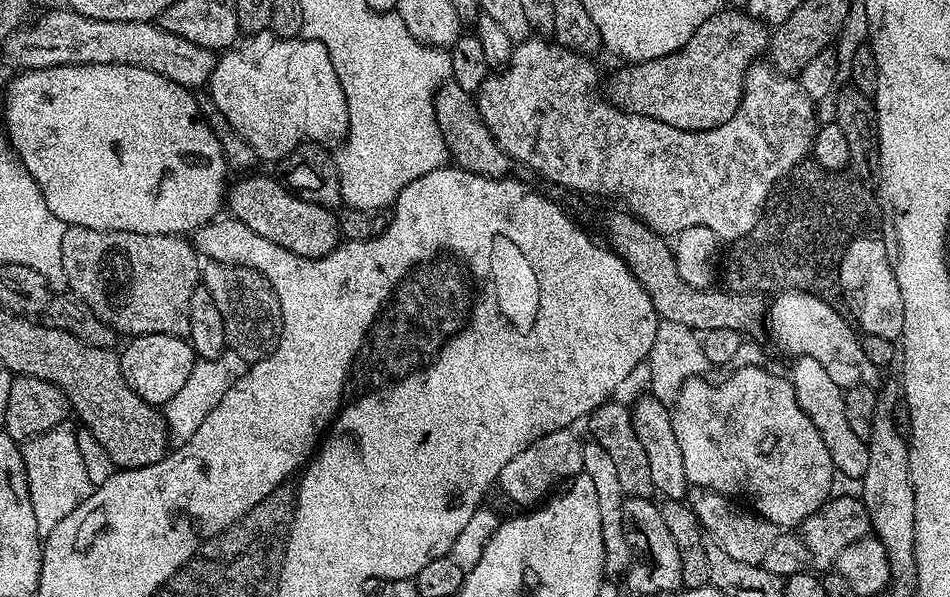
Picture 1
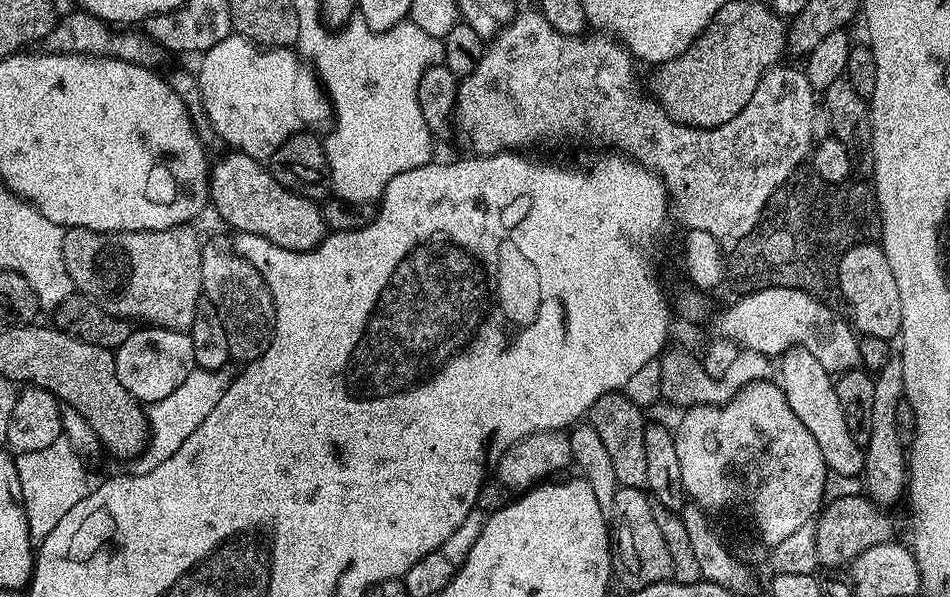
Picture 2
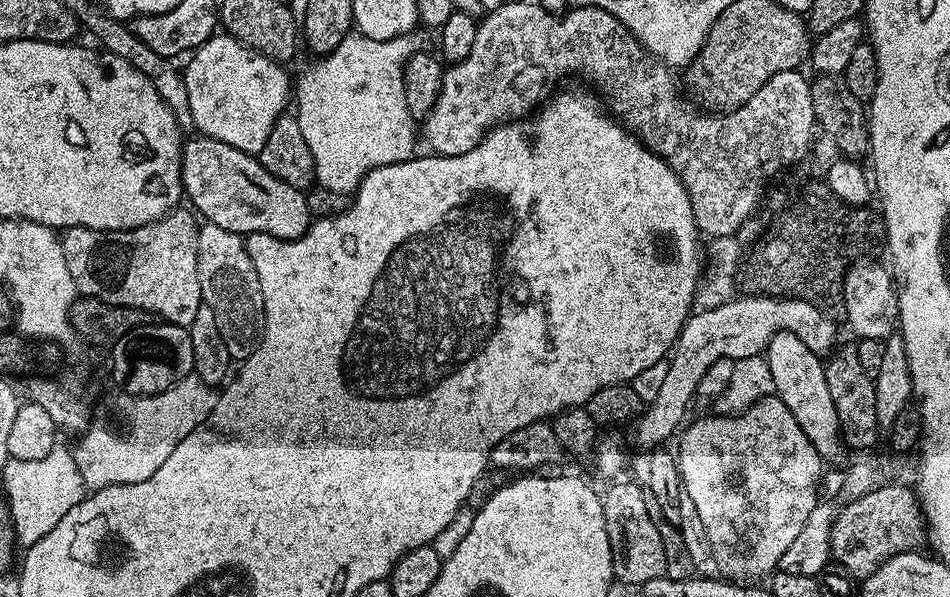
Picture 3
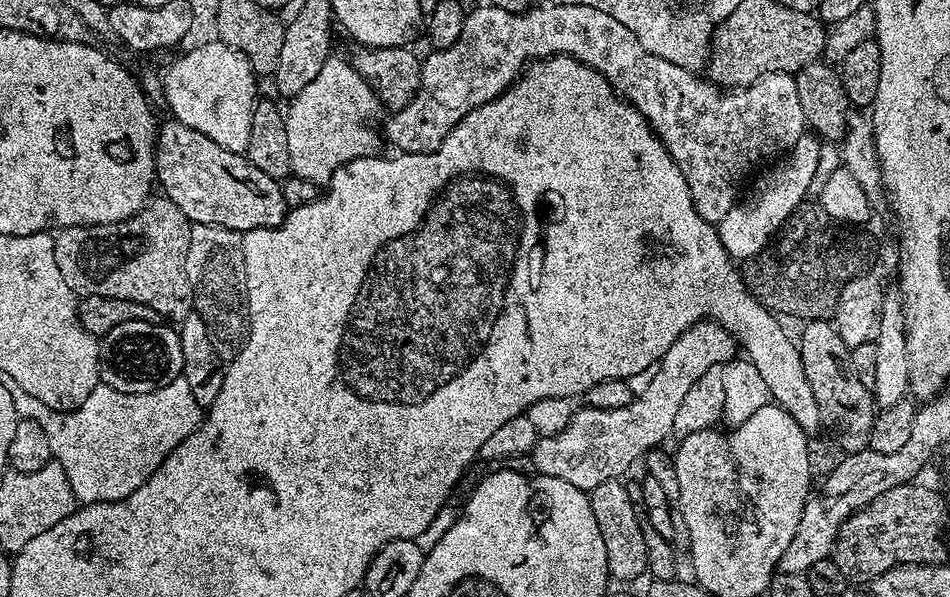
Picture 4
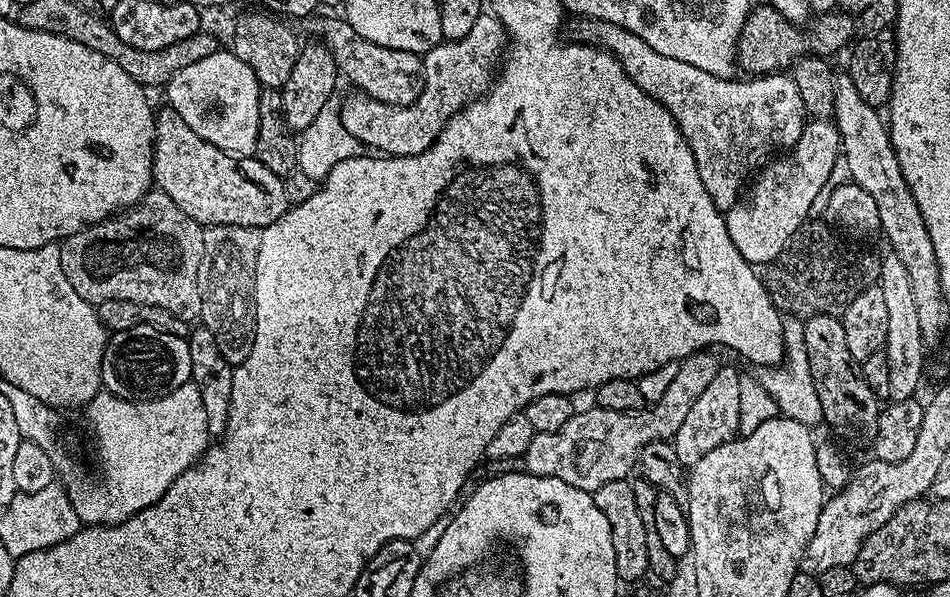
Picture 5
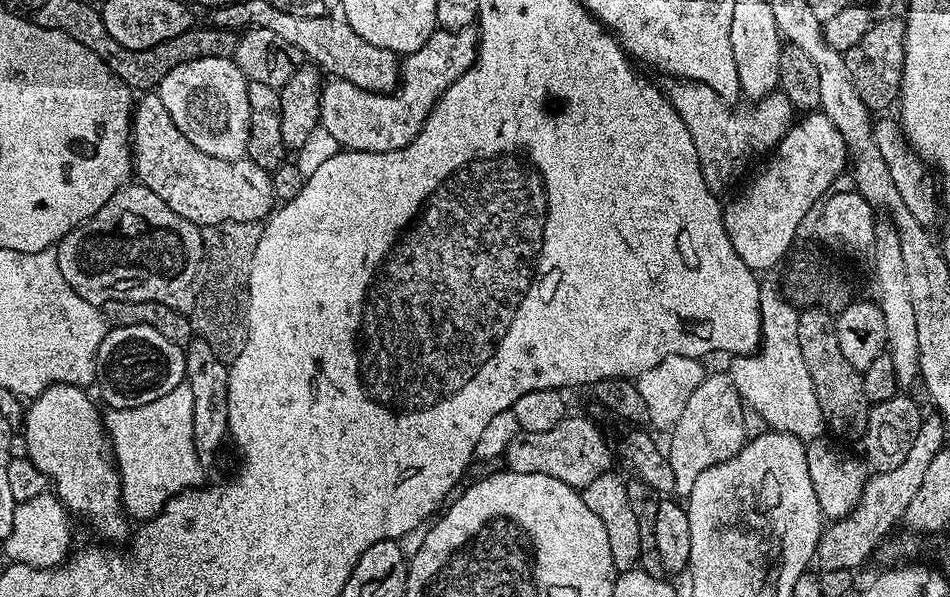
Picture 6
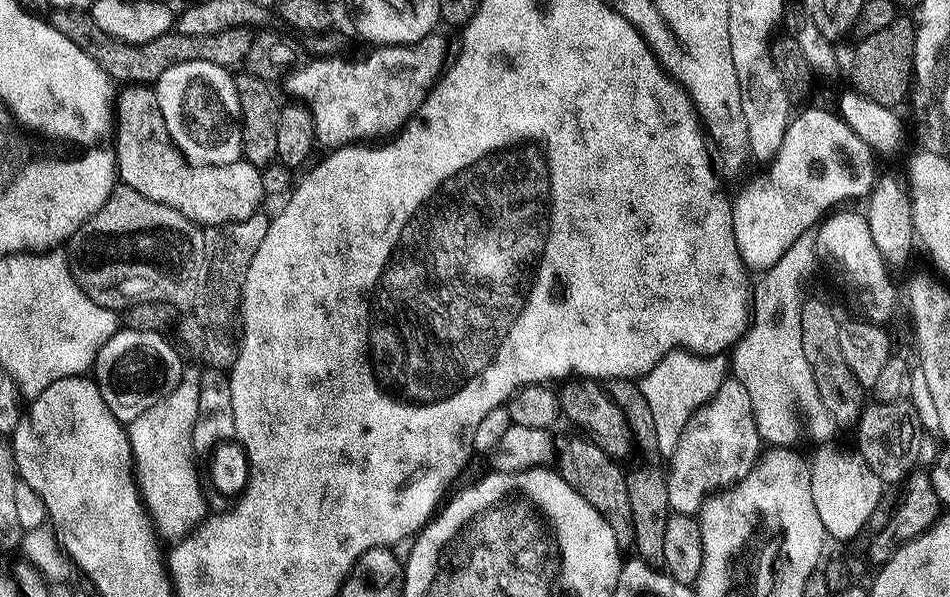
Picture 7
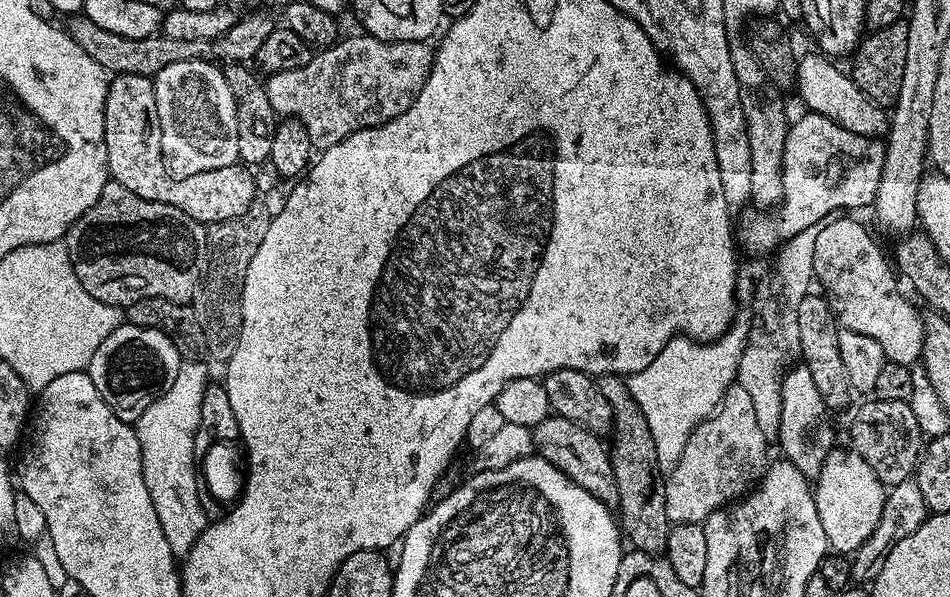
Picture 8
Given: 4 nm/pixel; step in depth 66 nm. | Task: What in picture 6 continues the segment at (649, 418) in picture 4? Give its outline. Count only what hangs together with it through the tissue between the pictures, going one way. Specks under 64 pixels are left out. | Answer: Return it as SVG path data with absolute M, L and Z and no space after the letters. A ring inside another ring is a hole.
M570 414L552 430L530 432L519 437L508 447L504 460L508 462L507 467L511 472L545 474L546 477L556 478L558 481L566 482L574 489L582 490L590 482L594 482L596 478L600 477L602 473L611 471L613 467L612 452L614 456L613 447L611 450L601 430L590 419Z

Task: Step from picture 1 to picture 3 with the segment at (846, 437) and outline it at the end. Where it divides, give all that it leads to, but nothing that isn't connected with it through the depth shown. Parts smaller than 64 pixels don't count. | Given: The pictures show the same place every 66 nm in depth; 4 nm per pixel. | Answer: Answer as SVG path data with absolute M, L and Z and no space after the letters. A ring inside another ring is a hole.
M780 332L768 343L766 359L770 374L773 375L775 395L786 406L786 410L794 414L798 426L802 426L802 434L810 438L810 446L818 450L825 465L840 466L840 463L843 465L846 445L838 426L838 414L834 411L834 402L830 399L830 390L826 386L824 360L813 353L810 346L802 342L802 338L789 332Z

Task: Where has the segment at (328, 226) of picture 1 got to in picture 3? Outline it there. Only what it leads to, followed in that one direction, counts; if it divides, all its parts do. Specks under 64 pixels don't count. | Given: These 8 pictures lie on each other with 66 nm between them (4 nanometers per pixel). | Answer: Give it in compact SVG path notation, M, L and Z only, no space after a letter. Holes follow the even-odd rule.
M197 135L195 139L183 141L180 177L186 200L201 217L204 215L207 223L241 234L270 234L279 240L297 240L307 232L314 217L308 210L307 195L301 189L274 178L255 155L226 146L226 142L211 140L209 136Z

